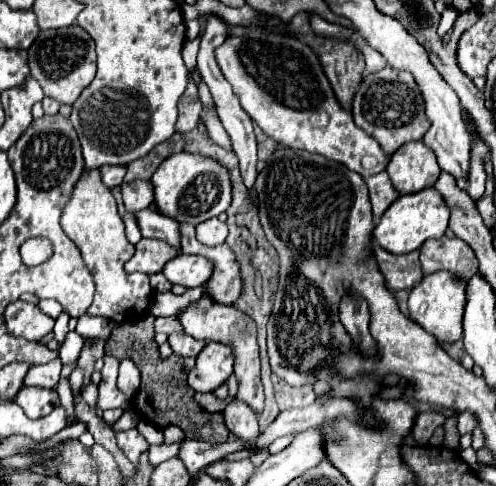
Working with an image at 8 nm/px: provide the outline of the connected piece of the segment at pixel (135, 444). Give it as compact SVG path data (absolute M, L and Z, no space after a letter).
M133 428L133 430L125 430L125 432L117 432L117 446L121 446L121 450L125 452L125 456L135 462L139 460L139 456L147 450L147 440Z

